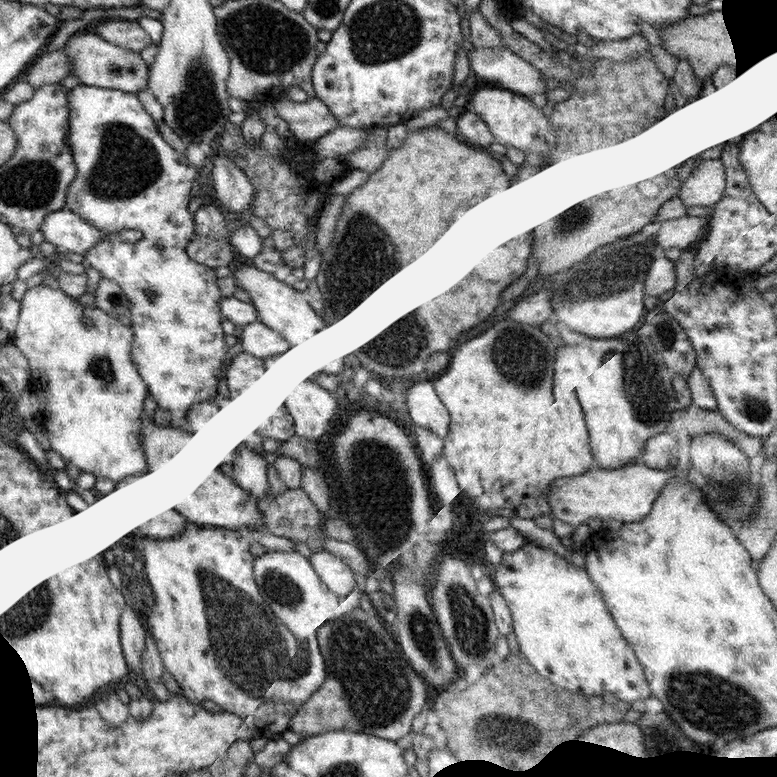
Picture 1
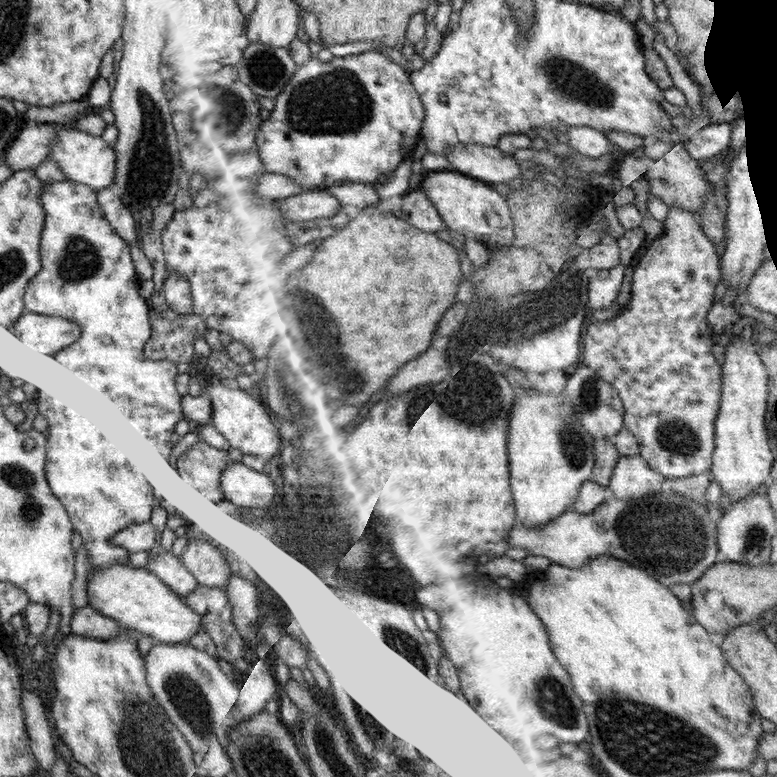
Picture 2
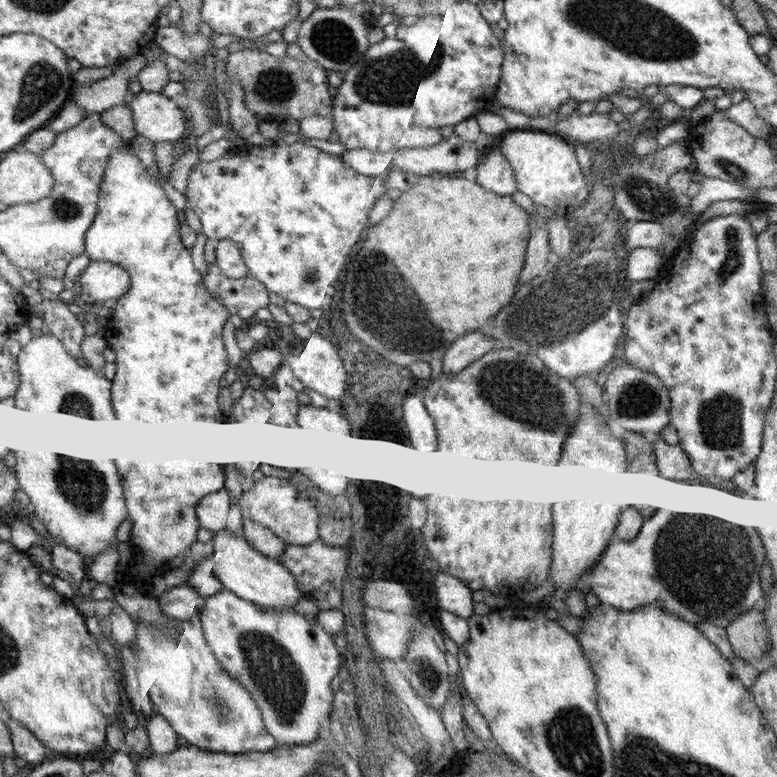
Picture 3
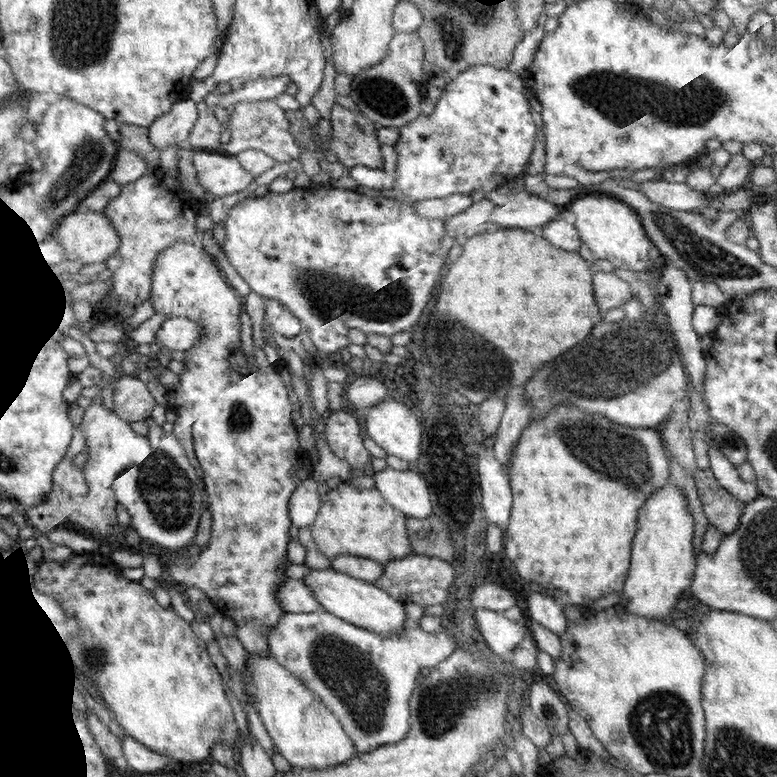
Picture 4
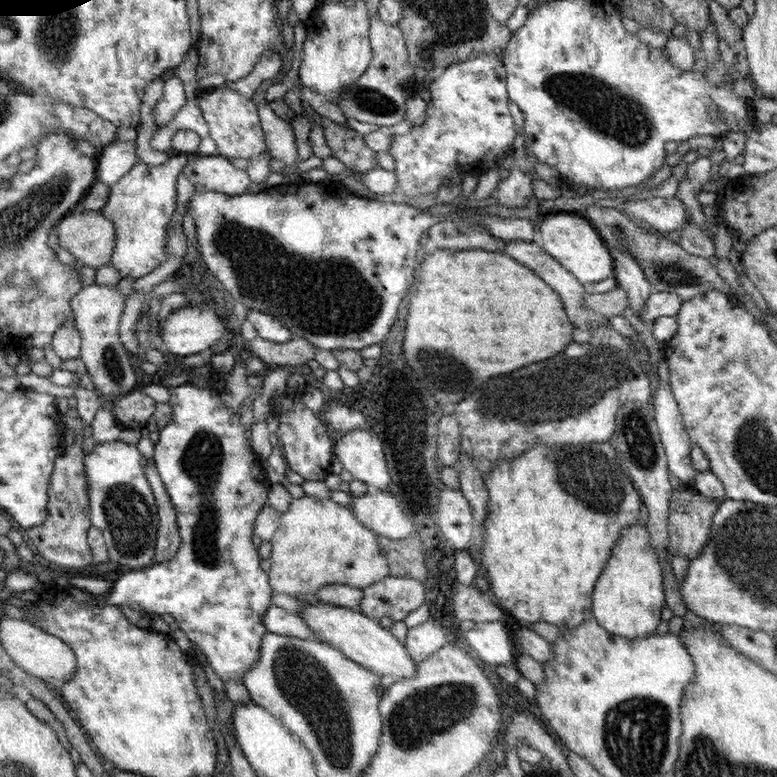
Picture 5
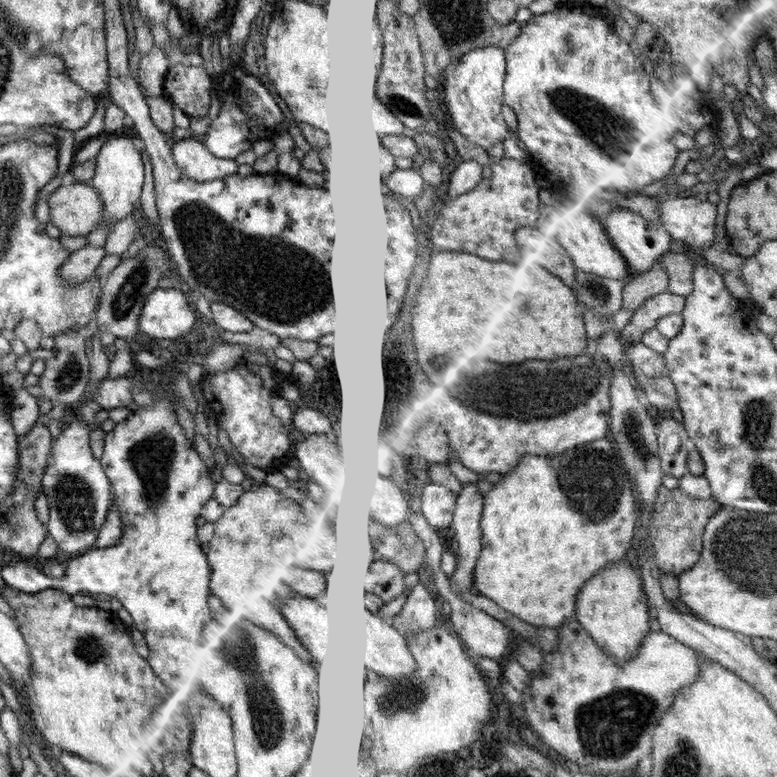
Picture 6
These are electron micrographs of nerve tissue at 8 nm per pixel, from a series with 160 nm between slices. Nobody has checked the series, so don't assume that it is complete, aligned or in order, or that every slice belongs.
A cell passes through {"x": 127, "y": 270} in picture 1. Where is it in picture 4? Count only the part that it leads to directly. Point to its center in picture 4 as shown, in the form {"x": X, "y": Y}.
{"x": 244, "y": 434}

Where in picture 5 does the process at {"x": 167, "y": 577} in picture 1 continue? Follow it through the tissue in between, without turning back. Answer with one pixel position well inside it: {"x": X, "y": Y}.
{"x": 283, "y": 766}

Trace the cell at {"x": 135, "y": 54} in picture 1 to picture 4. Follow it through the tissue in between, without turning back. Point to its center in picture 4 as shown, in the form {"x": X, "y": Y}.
{"x": 219, "y": 174}

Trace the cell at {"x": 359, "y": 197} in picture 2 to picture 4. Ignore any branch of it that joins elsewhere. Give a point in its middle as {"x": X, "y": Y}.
{"x": 433, "y": 208}

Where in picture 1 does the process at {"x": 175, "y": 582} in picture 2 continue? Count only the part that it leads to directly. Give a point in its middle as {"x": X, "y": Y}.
{"x": 251, "y": 471}

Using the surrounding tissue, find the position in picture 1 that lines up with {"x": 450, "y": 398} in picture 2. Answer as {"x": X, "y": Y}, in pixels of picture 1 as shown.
{"x": 514, "y": 378}

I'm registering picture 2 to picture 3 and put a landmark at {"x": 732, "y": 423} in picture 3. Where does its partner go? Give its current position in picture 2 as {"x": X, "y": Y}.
{"x": 692, "y": 431}

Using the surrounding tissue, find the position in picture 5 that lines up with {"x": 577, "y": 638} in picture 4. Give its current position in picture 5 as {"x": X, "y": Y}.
{"x": 543, "y": 650}

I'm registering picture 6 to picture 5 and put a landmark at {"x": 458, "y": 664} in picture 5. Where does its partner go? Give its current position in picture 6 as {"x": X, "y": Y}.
{"x": 430, "y": 649}

